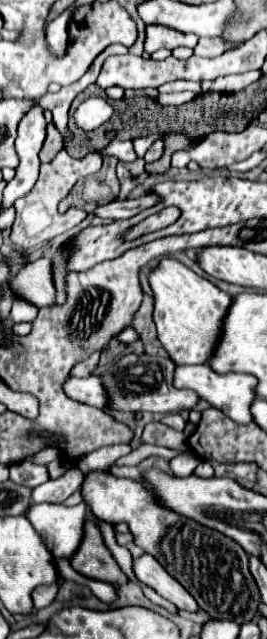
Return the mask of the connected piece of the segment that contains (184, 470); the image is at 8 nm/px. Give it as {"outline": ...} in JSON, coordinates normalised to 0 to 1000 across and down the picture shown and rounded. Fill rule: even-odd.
{"outline":[[[682,707],[659,714],[659,720],[637,720],[637,732],[659,745],[712,745],[742,726],[749,726],[749,720],[704,707]]]}

